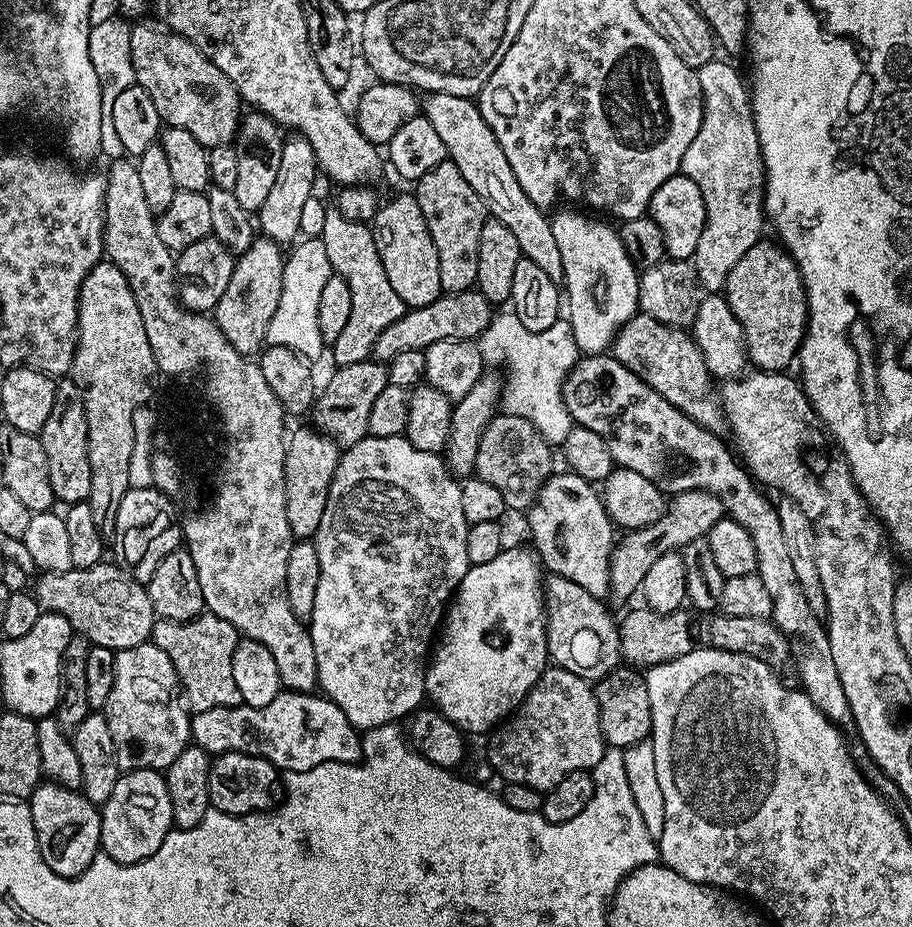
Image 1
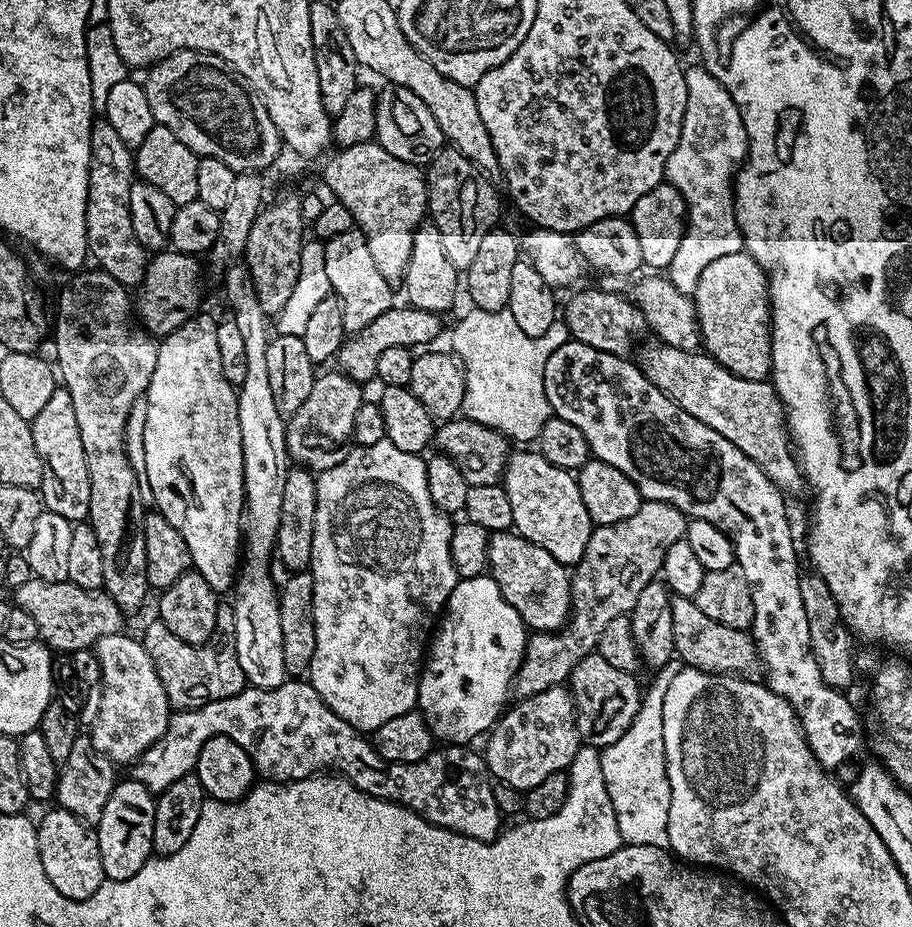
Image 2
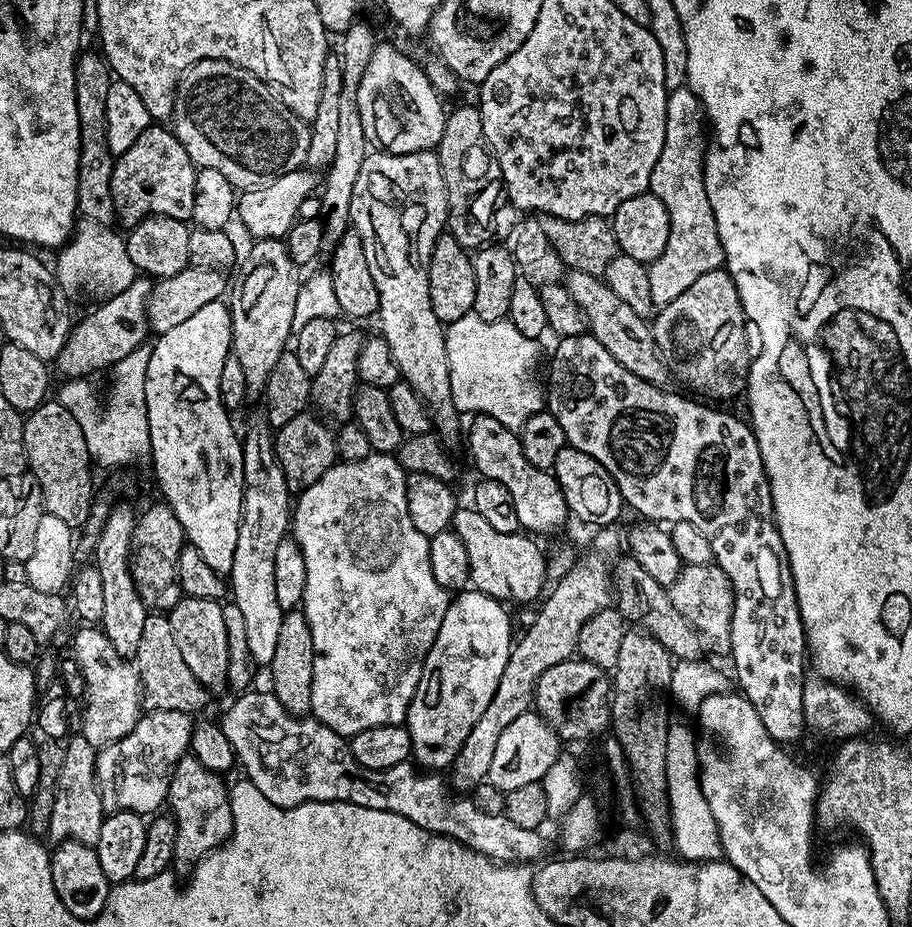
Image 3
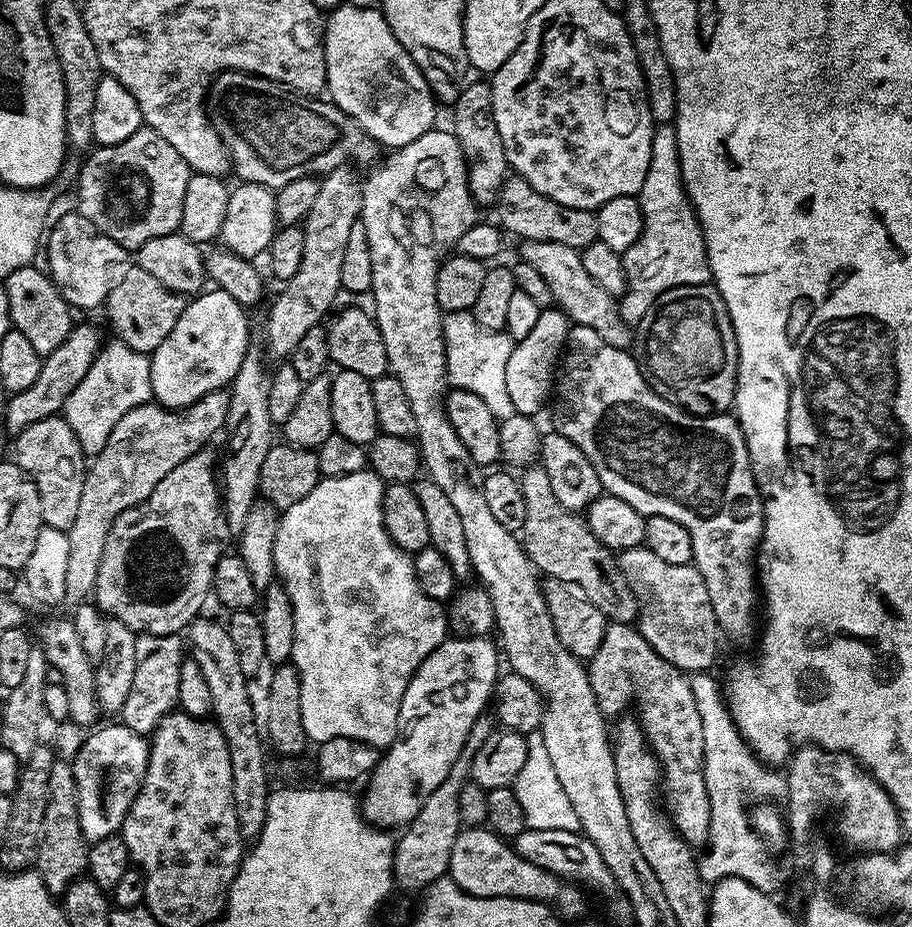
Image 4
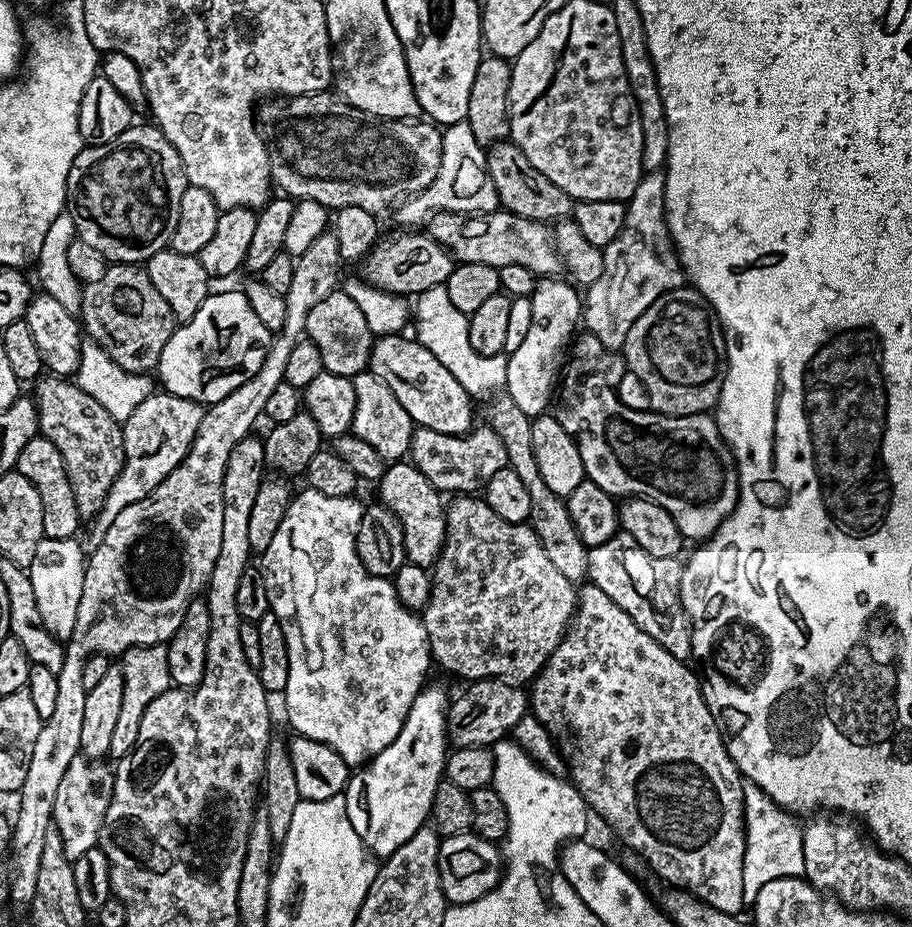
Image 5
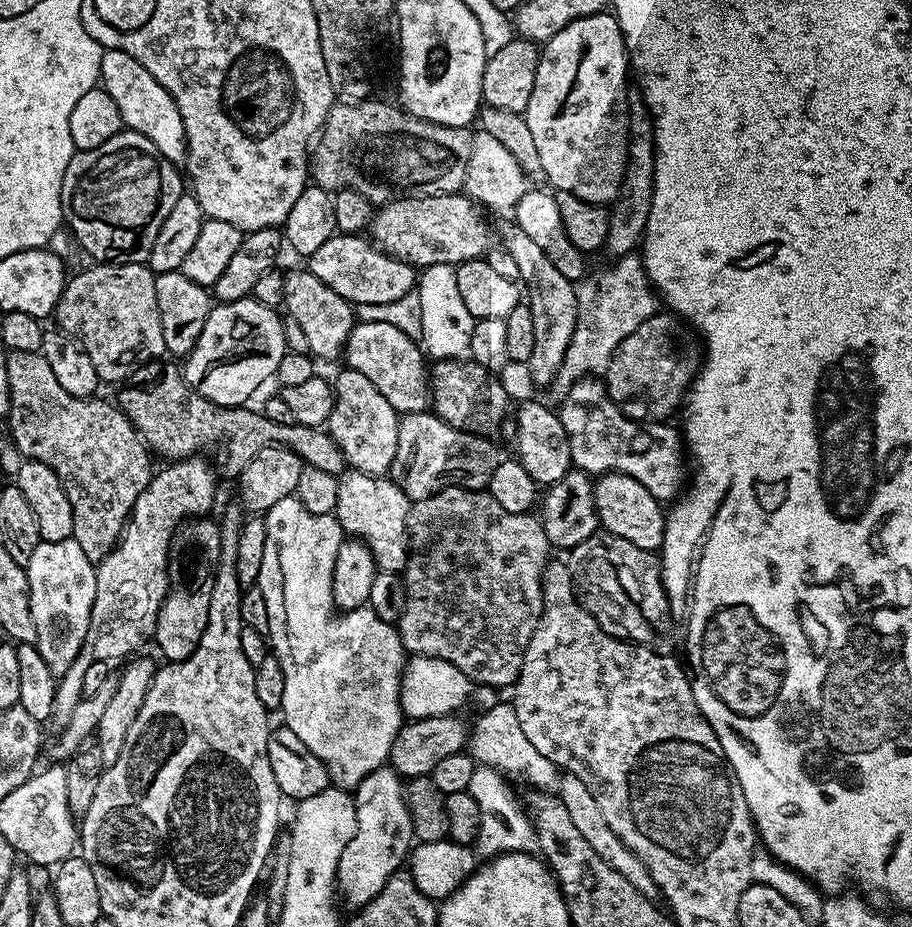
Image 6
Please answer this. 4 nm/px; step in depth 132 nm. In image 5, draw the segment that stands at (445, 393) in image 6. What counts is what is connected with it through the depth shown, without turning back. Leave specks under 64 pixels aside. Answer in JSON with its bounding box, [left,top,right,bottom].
[490,402,588,582]

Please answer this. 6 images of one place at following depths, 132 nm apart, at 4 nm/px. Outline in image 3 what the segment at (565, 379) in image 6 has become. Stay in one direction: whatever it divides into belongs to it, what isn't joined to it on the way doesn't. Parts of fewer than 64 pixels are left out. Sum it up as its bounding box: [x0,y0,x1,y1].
[647,86,725,306]

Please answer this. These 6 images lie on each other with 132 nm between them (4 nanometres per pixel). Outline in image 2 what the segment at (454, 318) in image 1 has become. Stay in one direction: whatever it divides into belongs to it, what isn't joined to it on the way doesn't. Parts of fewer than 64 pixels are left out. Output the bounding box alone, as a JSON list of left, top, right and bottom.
[335,306,441,386]

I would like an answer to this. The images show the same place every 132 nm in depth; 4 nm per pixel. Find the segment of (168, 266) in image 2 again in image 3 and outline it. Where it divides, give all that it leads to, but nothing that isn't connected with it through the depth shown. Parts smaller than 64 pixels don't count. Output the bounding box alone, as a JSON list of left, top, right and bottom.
[54,278,153,376]

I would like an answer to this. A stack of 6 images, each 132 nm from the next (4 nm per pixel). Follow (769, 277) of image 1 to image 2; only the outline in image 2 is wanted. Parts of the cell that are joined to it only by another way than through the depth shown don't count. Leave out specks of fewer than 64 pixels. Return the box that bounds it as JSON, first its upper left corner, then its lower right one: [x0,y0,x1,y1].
[696,251,772,380]

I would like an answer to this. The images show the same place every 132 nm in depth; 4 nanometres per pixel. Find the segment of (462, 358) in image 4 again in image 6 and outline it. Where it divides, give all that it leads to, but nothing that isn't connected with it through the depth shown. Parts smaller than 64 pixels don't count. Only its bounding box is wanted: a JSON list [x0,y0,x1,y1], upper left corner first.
[418,264,477,361]

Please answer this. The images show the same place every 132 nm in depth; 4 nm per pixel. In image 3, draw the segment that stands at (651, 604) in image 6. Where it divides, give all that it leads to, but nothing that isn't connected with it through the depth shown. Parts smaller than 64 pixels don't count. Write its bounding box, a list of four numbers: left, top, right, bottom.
[668,562,734,653]

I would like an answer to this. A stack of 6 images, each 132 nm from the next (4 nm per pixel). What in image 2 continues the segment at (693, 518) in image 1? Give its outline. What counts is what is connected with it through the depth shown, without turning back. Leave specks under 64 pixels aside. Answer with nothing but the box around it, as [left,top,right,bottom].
[514,500,689,698]

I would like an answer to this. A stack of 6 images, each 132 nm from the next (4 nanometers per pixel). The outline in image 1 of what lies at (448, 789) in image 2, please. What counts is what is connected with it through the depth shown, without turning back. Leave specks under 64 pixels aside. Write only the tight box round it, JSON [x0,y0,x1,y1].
[192,690,362,772]

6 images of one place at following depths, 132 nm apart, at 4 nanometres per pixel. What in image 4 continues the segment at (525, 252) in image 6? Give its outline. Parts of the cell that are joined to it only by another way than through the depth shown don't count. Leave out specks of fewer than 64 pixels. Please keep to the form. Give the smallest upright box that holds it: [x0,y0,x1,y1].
[506,306,569,418]

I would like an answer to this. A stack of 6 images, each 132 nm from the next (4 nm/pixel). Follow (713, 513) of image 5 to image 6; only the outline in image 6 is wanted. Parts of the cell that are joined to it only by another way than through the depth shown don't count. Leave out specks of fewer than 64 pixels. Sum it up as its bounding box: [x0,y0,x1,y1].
[558,378,686,502]

